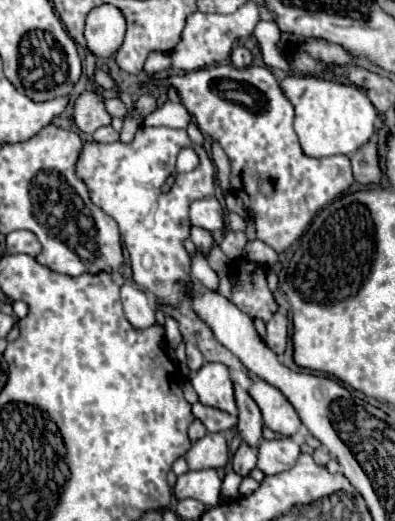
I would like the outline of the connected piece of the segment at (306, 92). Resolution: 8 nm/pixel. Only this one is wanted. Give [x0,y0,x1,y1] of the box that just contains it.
[254,20,378,158]

